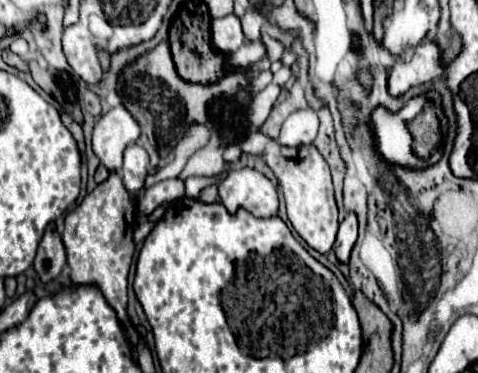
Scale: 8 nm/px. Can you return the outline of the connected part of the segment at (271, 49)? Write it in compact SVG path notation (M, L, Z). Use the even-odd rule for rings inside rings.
M264 38L264 44L268 48L268 58L280 58L286 52L284 44L280 40L276 40L276 38Z

